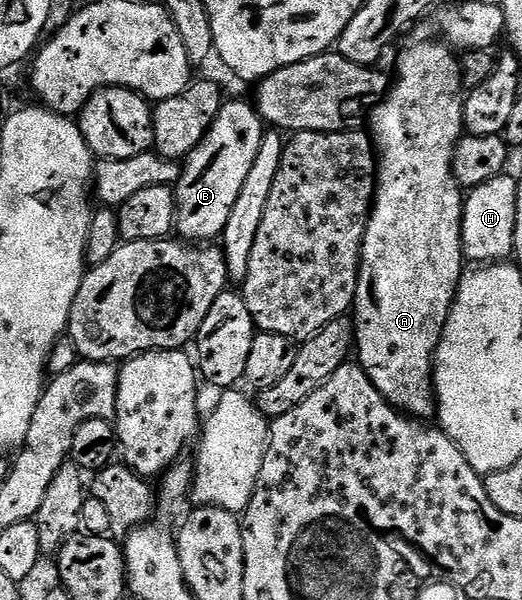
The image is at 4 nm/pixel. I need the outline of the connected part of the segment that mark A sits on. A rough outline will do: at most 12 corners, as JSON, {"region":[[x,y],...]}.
{"region":[[397,56],[351,309],[389,405],[434,415],[463,275],[462,61]]}

